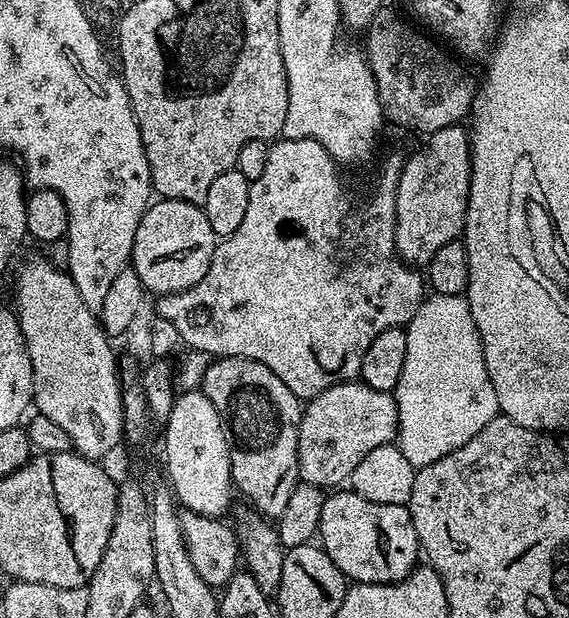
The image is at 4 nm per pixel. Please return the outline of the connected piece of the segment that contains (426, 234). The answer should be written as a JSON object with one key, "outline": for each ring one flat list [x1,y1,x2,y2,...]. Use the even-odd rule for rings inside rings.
{"outline":[[455,125,438,129,429,134,424,144,404,159,396,190,396,251,409,265,427,265,430,257,442,249,442,245,455,243,461,238,468,204,468,172,470,170,470,135,463,126]]}

